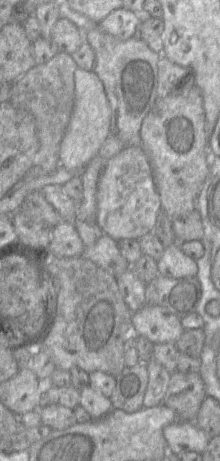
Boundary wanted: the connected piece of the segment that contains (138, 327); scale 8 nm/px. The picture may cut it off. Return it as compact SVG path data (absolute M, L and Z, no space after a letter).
M145 304L132 314L132 334L144 336L154 344L175 344L183 331L181 319L158 304Z

